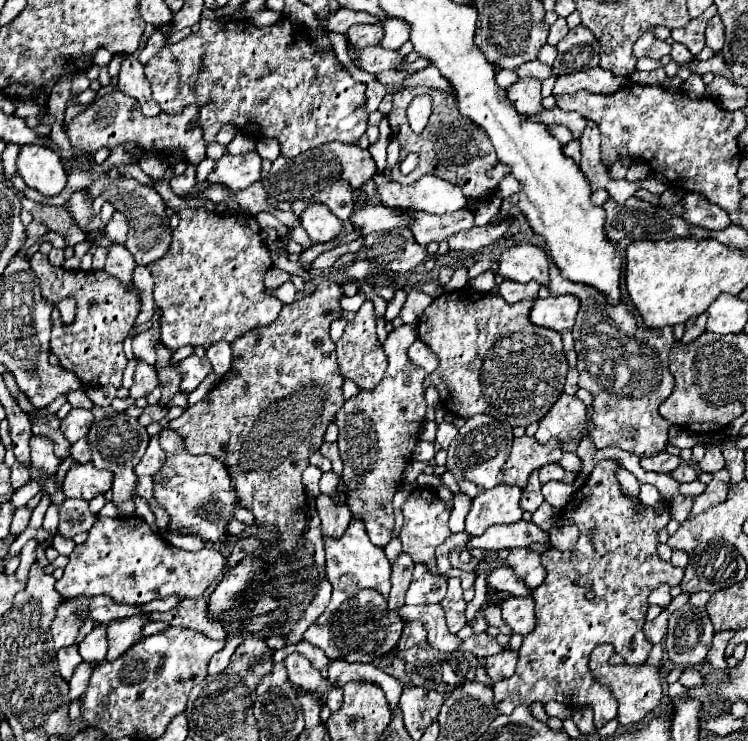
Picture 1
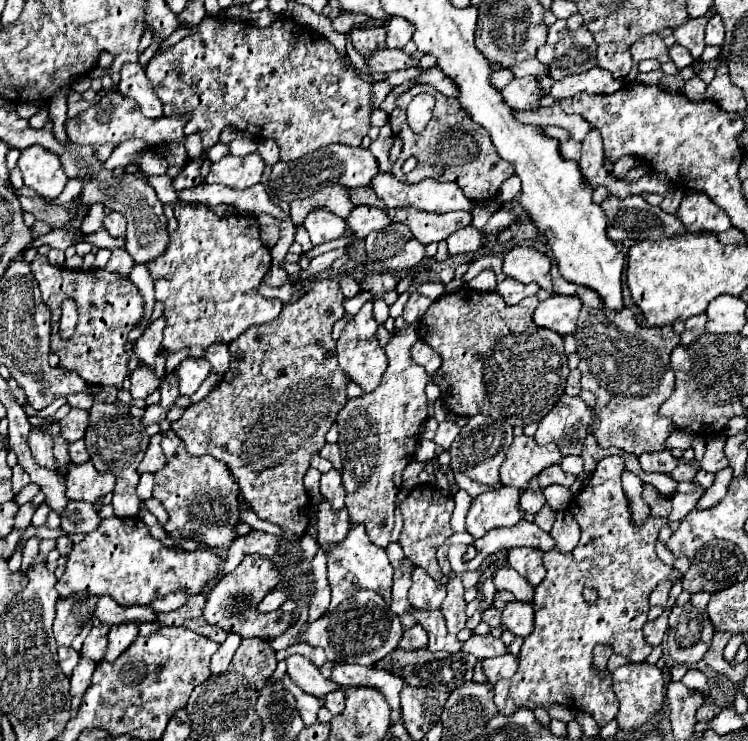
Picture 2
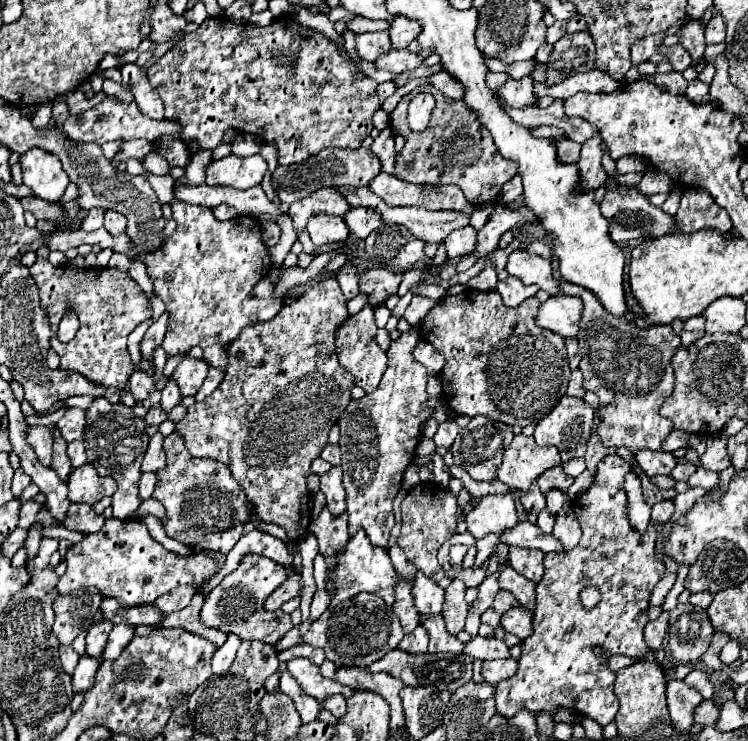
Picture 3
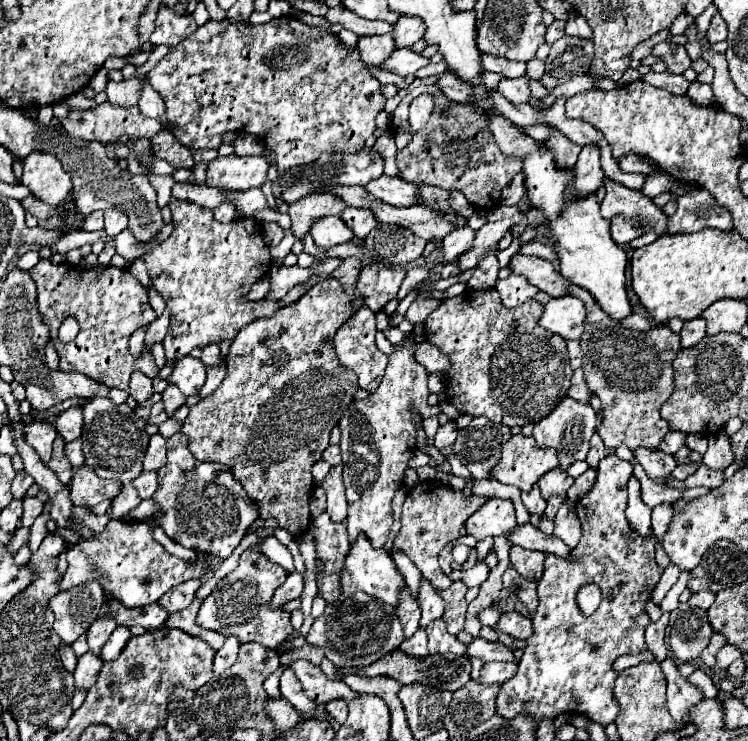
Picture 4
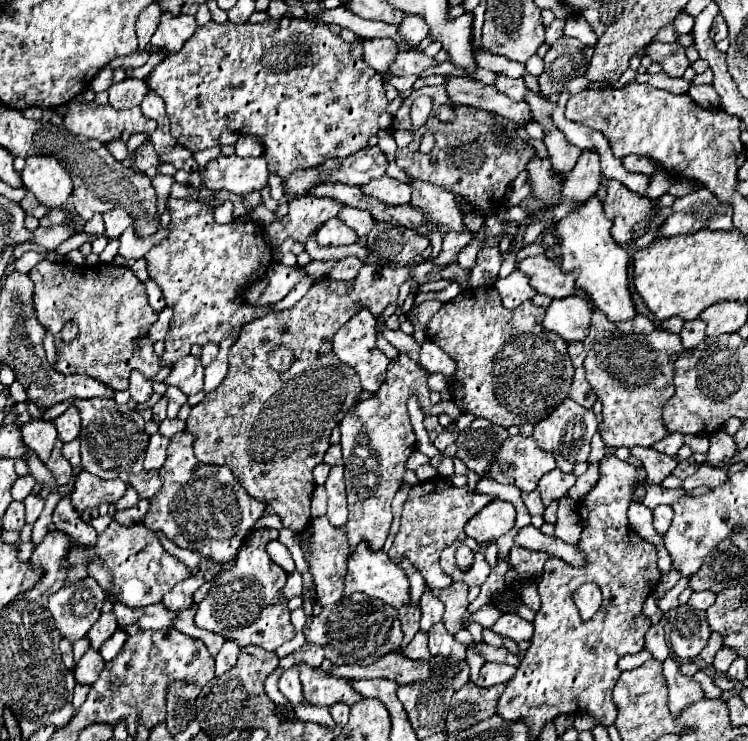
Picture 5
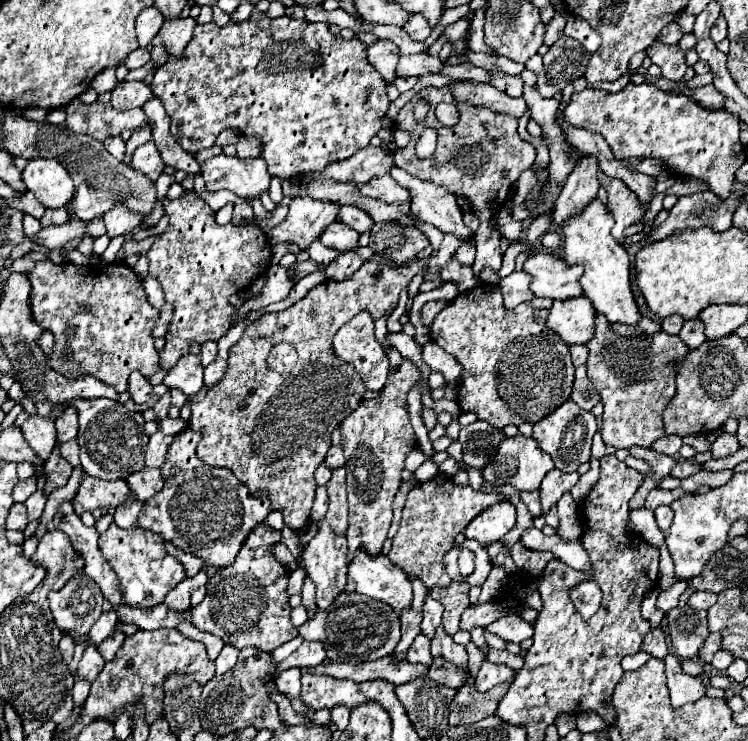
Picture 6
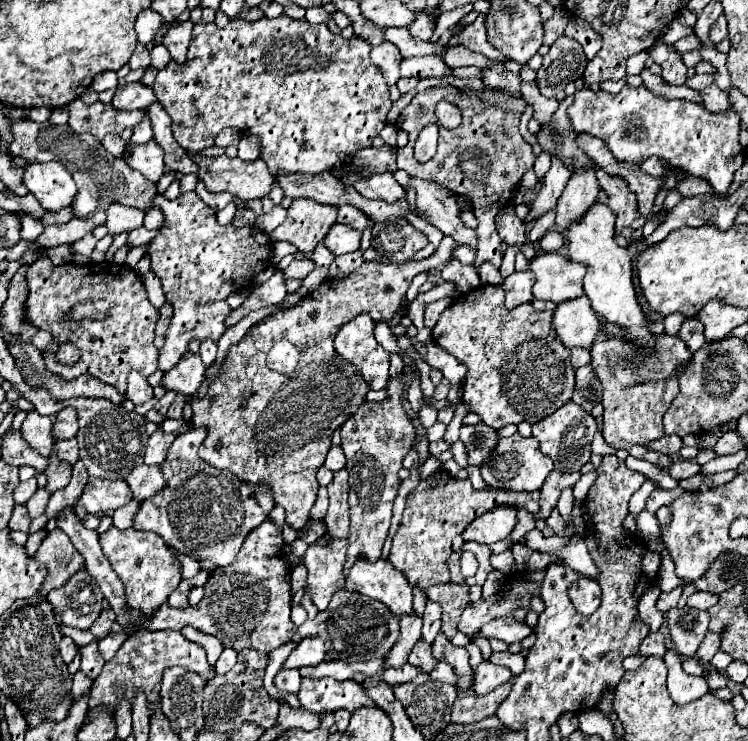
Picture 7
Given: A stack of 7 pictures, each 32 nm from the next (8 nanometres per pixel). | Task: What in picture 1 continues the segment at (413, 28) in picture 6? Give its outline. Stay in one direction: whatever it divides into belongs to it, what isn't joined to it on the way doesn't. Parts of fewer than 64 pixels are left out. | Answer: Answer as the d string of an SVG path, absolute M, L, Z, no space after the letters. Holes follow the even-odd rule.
M388 18L384 20L384 38L382 48L386 50L398 50L402 44L410 40L410 28L400 18Z

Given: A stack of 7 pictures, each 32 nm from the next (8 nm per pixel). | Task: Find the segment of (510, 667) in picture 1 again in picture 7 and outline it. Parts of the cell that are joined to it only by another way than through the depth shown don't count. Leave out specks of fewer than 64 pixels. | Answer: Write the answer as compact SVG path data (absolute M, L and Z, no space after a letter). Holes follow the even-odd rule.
M482 662L476 666L474 670L474 692L476 694L488 694L492 692L496 686L504 684L506 680L512 678L512 672L508 668L502 666L492 666L490 662Z

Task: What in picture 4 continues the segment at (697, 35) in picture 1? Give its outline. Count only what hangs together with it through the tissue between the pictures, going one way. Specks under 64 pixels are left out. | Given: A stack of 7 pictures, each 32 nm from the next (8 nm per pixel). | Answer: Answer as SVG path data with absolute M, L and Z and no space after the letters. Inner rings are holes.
M692 26L688 32L688 44L686 44L686 52L690 56L690 60L698 60L700 58L700 42L698 42L698 36L696 36L696 28Z

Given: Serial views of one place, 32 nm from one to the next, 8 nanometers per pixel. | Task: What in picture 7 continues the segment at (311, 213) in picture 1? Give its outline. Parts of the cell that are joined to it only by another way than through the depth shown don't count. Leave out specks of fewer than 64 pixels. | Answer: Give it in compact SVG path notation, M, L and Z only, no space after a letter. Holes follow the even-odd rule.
M334 224L324 240L324 246L334 256L342 256L348 252L356 252L360 248L360 240L362 240L362 232L356 232L354 228L342 224Z

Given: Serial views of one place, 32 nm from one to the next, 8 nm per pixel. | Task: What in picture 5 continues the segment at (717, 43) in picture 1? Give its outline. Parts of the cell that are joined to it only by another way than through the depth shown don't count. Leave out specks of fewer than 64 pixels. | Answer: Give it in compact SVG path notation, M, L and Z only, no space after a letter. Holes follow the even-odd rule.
M716 16L714 24L712 24L712 30L710 30L710 38L712 38L714 42L720 42L720 40L724 40L726 36L728 36L728 28L726 28L726 20L724 20L722 16Z

